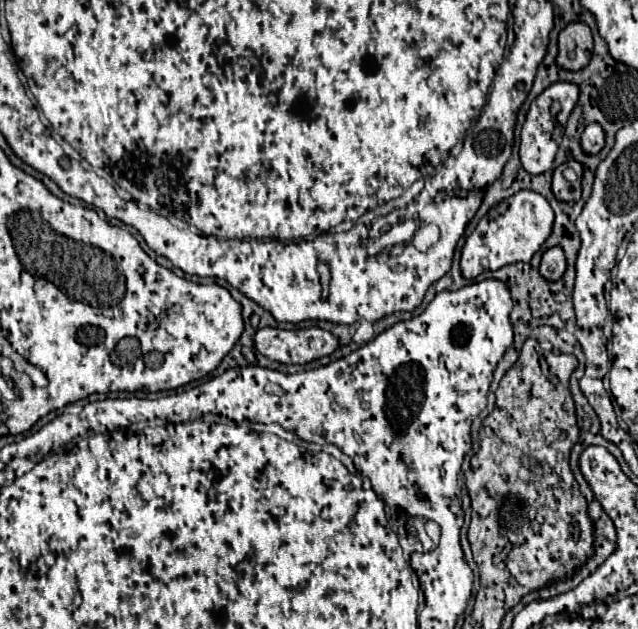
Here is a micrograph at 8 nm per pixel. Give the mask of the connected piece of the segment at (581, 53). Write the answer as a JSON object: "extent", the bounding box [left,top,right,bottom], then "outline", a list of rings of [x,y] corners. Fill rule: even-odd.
{"extent":[555,23,593,71],"outline":[[[569,23],[559,33],[559,53],[555,61],[559,61],[561,69],[579,71],[587,67],[591,61],[593,51],[593,37],[591,29],[585,23]]]}

